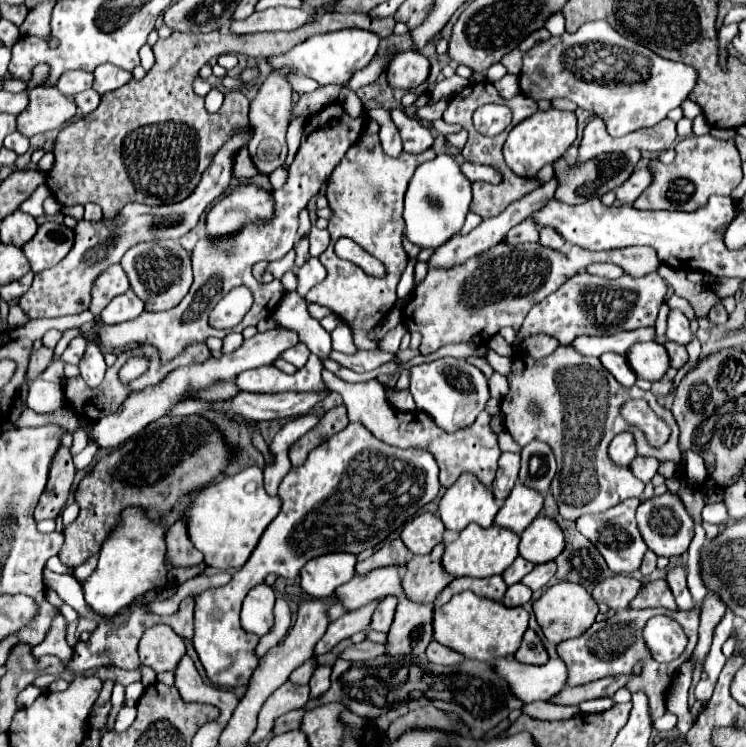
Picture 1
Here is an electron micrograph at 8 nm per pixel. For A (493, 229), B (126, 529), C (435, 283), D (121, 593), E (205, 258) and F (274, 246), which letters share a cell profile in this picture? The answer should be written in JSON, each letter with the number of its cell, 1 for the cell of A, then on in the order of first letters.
{"A":1,"B":2,"C":3,"D":2,"E":4,"F":4}

